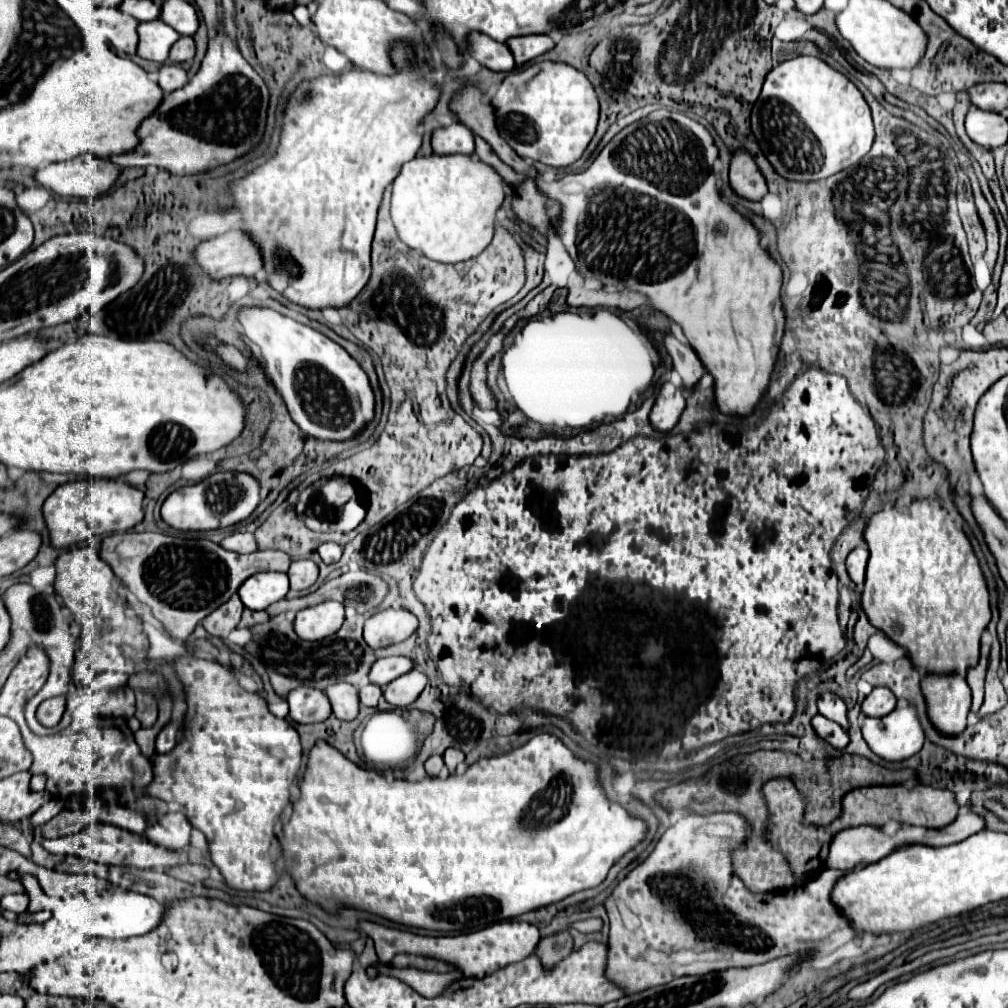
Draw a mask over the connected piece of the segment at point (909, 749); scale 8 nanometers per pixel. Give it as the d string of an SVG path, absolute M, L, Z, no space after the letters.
M914 704L896 708L882 718L866 716L862 734L870 750L888 762L906 760L924 744L924 730Z

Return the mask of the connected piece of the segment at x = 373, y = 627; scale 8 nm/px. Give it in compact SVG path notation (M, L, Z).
M386 608L372 614L364 624L364 640L370 648L382 648L406 640L418 628L418 620L406 608Z

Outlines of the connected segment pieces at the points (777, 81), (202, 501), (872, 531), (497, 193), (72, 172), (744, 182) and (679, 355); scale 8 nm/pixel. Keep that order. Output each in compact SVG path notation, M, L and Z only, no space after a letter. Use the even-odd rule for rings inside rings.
M796 56L772 68L750 116L752 134L774 172L794 182L816 182L858 164L874 142L874 124L862 92L814 56Z
M226 472L174 490L162 504L162 518L176 530L214 530L248 518L260 504L260 482L246 472Z
M910 500L904 510L898 506L874 512L864 528L864 540L870 550L862 608L868 620L886 632L890 640L910 652L920 674L926 672L960 672L966 674L978 662L980 634L990 622L990 592L974 548L960 524L934 500Z
M462 154L416 156L402 166L392 184L390 216L400 240L408 248L428 260L456 264L478 256L490 244L494 216L504 196L502 178L484 162L474 162Z
M80 154L72 160L64 160L64 162L54 162L48 164L46 168L40 168L34 172L34 180L52 190L54 194L62 196L62 198L94 198L98 194L104 194L116 180L118 176L118 166L114 166L110 160L106 158L98 158L94 154Z
M738 150L732 158L730 186L738 196L750 202L760 202L768 192L764 176L760 174L758 166L754 164L752 156L746 150Z
M666 334L664 340L662 340L662 346L670 354L674 368L682 376L684 386L694 386L704 374L702 362L700 362L698 354L694 352L694 348L688 346L688 344L682 344L674 334Z

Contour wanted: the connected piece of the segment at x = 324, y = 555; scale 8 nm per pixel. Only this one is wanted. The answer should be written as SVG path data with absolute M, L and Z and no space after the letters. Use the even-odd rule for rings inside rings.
M326 542L318 548L318 554L326 564L336 564L342 558L342 546L336 542Z

